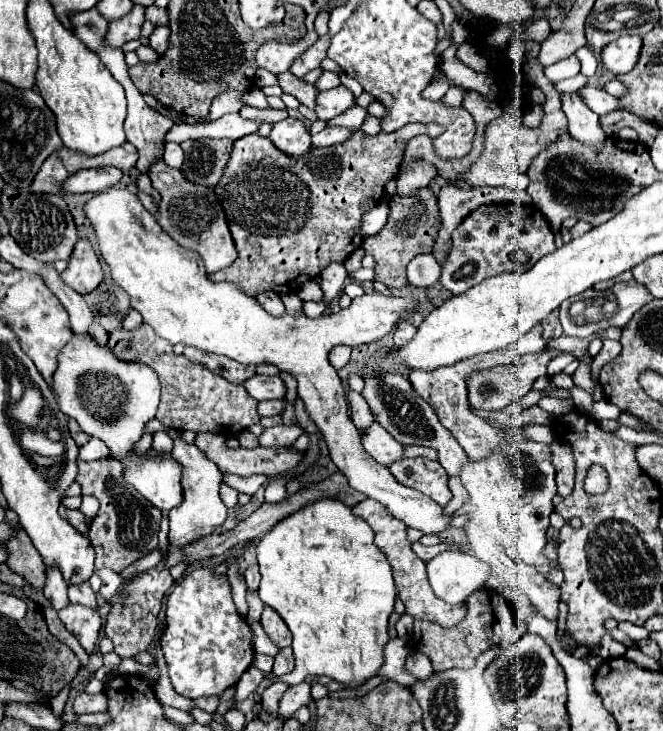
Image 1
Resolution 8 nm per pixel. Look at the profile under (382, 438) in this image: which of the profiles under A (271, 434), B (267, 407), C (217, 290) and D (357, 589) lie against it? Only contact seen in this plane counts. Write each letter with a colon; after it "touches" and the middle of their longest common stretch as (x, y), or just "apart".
A: apart
B: apart
C: touches (369, 455)
D: apart

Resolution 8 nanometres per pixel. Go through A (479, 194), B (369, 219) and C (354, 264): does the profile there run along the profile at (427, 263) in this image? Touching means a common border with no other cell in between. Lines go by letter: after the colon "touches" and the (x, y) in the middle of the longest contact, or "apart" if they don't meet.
A: touches (435, 258)
B: apart
C: apart

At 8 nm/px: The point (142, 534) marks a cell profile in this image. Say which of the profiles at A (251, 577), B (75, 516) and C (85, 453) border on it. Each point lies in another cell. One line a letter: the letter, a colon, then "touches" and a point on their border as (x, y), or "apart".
A: apart
B: touches (89, 526)
C: touches (93, 459)

